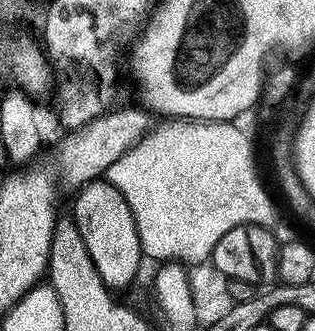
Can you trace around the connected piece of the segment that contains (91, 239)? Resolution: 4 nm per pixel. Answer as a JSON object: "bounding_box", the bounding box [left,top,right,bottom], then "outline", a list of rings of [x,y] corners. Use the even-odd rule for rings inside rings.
{"bounding_box":[72,178,144,290],"outline":[[[99,178],[82,185],[75,196],[78,197],[74,200],[72,215],[100,278],[111,290],[128,287],[137,278],[138,267],[144,263],[144,257],[136,222],[132,218],[132,210],[128,210],[124,194],[104,178]]]}

